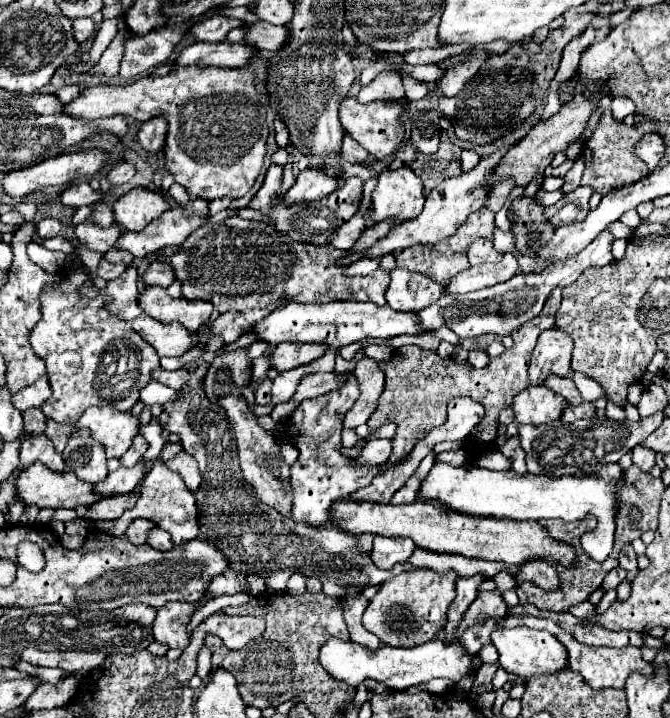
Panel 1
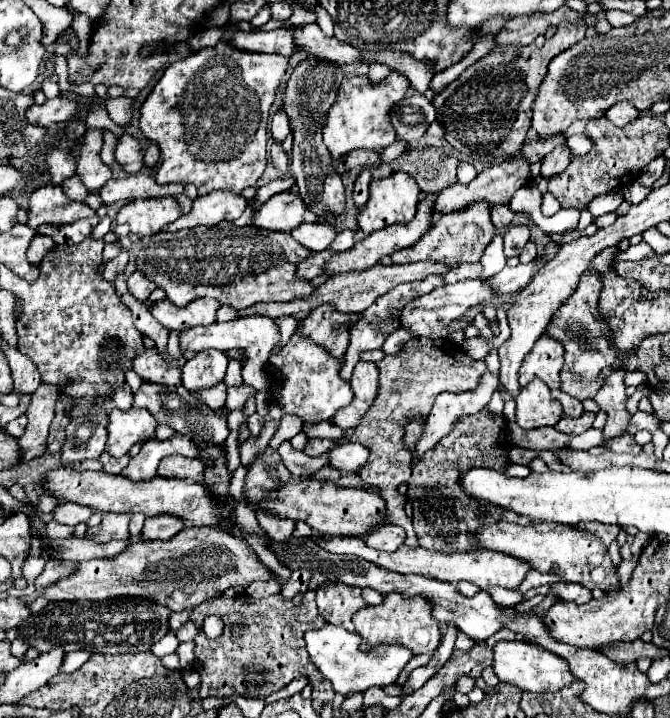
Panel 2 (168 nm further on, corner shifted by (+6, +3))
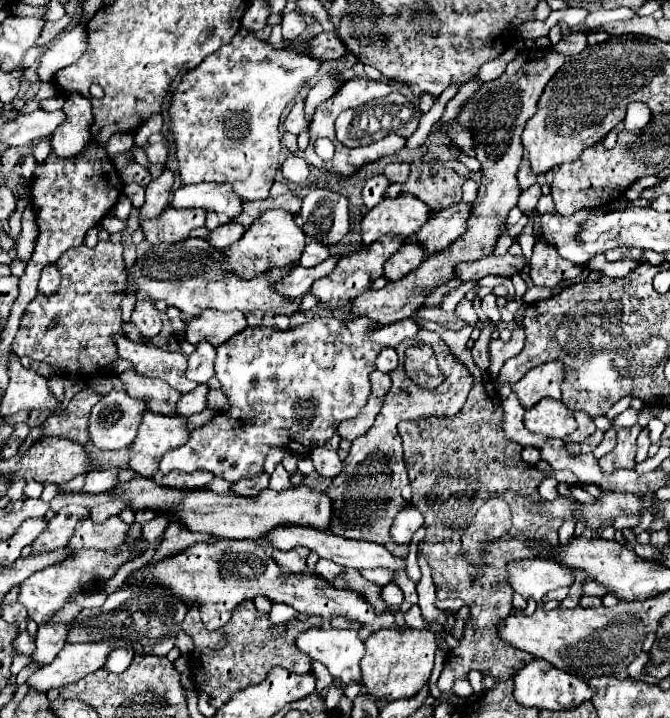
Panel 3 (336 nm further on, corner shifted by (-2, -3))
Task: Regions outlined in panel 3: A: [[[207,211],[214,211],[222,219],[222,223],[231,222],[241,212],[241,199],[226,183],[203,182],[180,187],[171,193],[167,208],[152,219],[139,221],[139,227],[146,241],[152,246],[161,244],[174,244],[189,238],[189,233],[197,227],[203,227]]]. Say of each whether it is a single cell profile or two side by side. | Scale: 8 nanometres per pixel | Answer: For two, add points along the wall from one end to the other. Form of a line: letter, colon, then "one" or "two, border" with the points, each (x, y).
A: two, border (167, 207), (201, 207), (206, 211)

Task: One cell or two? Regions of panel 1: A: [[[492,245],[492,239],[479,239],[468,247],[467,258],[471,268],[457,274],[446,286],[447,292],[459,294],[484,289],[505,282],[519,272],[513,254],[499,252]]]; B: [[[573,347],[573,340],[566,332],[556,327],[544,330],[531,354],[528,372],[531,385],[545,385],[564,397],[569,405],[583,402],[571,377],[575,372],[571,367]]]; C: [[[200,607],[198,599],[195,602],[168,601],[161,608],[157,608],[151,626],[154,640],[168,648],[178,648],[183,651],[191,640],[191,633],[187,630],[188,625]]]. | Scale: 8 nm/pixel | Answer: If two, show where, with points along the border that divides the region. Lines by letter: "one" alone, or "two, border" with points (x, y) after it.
A: two, border (504, 254), (497, 263), (484, 262), (471, 267)
B: two, border (571, 377), (548, 374), (543, 379), (543, 384)
C: one

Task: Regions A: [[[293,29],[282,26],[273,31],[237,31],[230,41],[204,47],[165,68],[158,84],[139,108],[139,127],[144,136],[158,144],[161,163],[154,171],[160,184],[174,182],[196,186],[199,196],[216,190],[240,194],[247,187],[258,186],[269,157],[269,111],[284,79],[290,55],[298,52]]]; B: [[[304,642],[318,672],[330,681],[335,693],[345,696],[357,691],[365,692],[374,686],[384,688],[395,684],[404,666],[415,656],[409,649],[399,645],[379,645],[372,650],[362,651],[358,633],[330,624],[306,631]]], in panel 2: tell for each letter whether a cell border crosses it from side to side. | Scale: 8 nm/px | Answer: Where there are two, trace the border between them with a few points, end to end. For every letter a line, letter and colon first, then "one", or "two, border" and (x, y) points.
A: two, border (229, 41), (235, 48), (256, 52), (275, 52), (289, 57)
B: one

